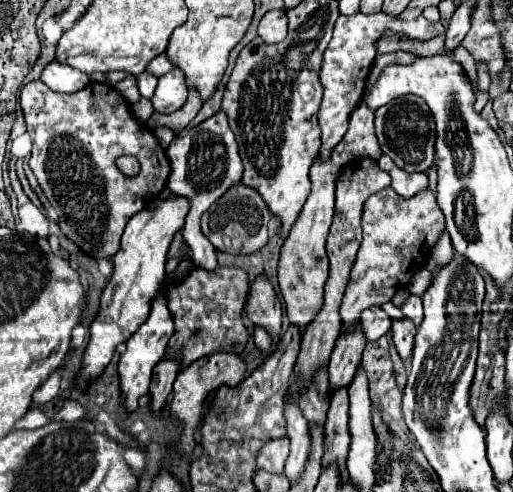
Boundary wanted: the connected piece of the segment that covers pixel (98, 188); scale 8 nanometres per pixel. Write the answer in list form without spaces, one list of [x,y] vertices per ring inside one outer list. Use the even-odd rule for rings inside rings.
[[[34,80],[22,88],[20,106],[34,142],[30,168],[58,212],[62,232],[98,260],[114,256],[126,222],[166,188],[170,176],[166,150],[154,132],[130,114],[126,98],[104,82],[90,82],[74,94],[58,94],[42,80]],[[124,154],[140,162],[136,176],[126,176],[116,166],[116,158]]]

